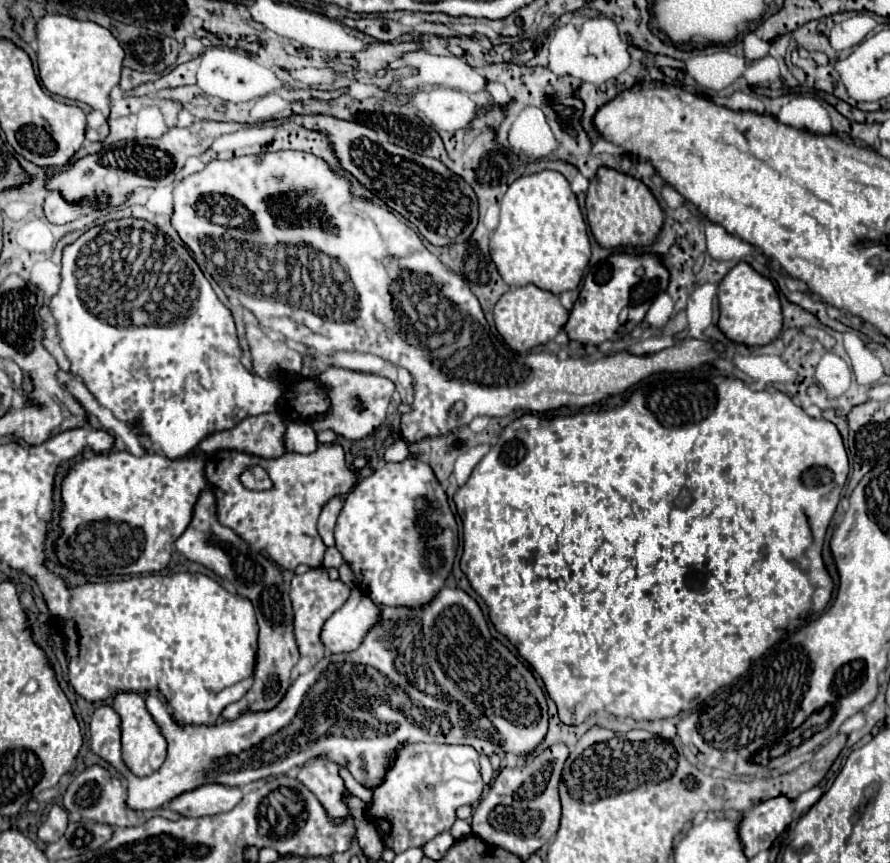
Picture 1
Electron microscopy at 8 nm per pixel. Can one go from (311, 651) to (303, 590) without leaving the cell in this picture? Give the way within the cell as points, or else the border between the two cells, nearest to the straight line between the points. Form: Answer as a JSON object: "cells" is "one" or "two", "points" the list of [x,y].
{"cells":"one","points":[[299,632],[304,614]]}

